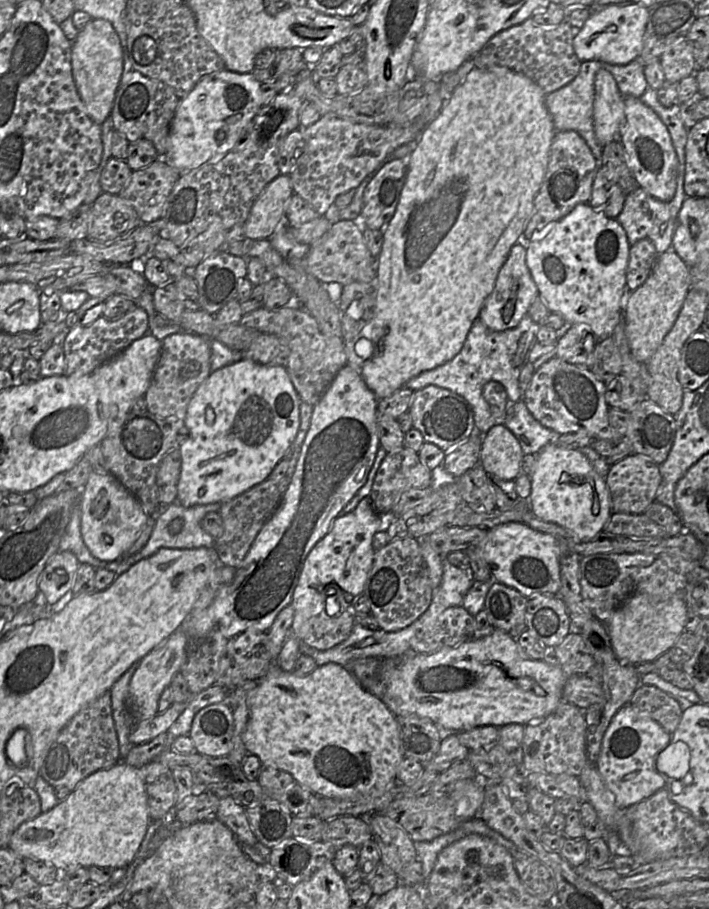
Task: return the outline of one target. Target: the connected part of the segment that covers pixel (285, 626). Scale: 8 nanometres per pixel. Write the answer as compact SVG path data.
M289 604L279 612L272 626L267 631L270 640L272 662L266 675L259 679L256 686L247 694L248 721L243 734L246 750L248 754L256 755L261 763L271 764L280 770L290 773L296 783L313 792L315 795L337 799L348 799L356 795L381 796L396 783L396 771L404 758L400 728L396 716L390 711L381 698L372 694L360 685L349 671L348 667L336 663L327 663L322 666L317 666L314 671L305 676L298 676L293 671L283 671L277 664L276 659L290 633L293 617L294 609L292 605Z

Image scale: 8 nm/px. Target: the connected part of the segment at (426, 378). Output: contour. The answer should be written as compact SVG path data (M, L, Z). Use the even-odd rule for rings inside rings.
M529 314L523 316L516 327L504 331L490 330L477 317L463 347L455 357L411 378L403 387L418 391L426 386L434 385L462 396L472 407L475 427L481 433L487 433L494 425L504 424L506 414L503 412L503 415L494 415L490 405L483 397L483 387L487 382L494 380L503 384L509 400L516 402L523 399L523 393L519 388L519 376L532 345L537 341L538 328L539 324Z

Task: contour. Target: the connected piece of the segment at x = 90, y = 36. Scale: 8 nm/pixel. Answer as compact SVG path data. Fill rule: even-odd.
M92 19L78 32L72 43L71 67L75 86L86 114L93 122L102 125L111 115L123 72L120 39L109 21Z

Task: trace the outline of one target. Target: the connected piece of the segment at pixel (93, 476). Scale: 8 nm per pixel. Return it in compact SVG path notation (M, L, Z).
M95 471L91 472L86 484L81 489L80 509L82 539L90 553L101 561L119 559L138 538L149 517L144 512L139 500L112 474L102 475Z

